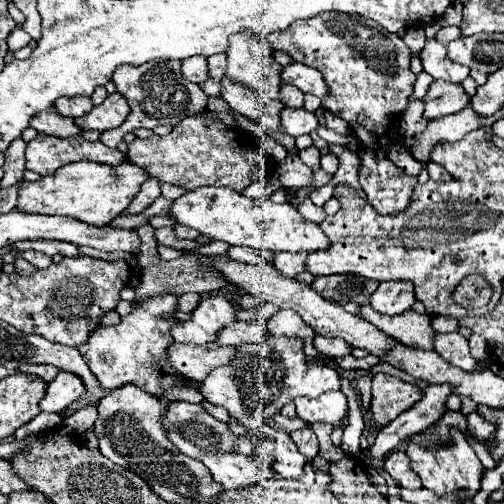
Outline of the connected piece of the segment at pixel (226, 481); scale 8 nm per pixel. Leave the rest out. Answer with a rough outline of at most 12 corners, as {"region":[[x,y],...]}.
{"region":[[201,454],[225,490],[273,478],[269,454]]}

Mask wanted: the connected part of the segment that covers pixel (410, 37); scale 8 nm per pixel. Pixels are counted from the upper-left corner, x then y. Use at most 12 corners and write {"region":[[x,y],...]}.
{"region":[[423,27],[409,28],[403,40],[412,54],[426,41]]}

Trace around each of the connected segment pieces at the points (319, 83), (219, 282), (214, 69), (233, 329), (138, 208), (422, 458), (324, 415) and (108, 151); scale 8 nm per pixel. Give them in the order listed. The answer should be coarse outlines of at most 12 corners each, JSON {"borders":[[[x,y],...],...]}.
{"borders":[[[293,62],[281,68],[281,80],[319,98],[327,92],[315,68]],[[137,229],[142,271],[135,303],[168,293],[213,292],[227,284],[202,268],[201,256],[168,265],[158,252],[155,229]],[[227,54],[209,56],[209,74],[221,80],[227,66]],[[231,322],[215,344],[265,342],[269,332],[255,322]],[[153,176],[143,182],[141,192],[125,212],[143,212],[161,192]],[[457,428],[449,442],[405,454],[435,494],[481,488],[483,464]],[[325,392],[295,398],[297,416],[309,424],[339,426],[347,416],[347,396]],[[39,133],[27,144],[27,170],[39,176],[88,160],[121,164],[125,154],[82,136]]]}

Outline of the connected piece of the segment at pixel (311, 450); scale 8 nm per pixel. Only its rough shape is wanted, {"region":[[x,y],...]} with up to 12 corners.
{"region":[[313,428],[291,432],[299,452],[311,460],[319,444]]}

